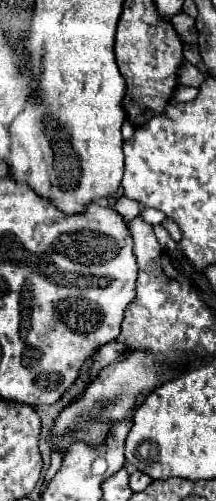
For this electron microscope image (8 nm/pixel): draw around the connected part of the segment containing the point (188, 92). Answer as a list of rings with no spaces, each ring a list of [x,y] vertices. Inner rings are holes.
[[[179,85],[174,93],[173,100],[175,102],[189,102],[194,100],[199,94],[199,89],[184,85]]]

